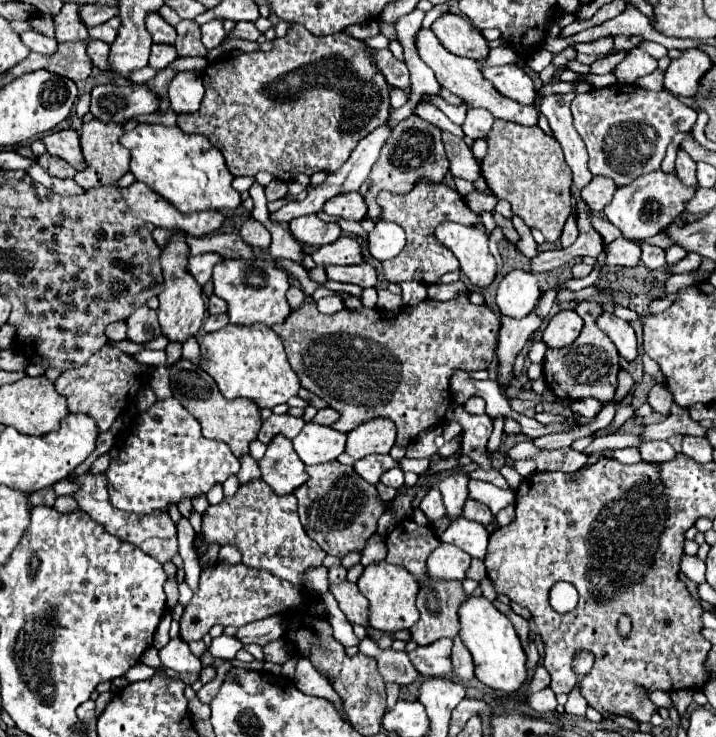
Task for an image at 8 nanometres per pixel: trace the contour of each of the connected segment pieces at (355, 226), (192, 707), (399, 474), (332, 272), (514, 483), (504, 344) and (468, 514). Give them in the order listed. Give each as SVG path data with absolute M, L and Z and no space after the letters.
M340 218L337 223L340 225L343 232L350 232L365 241L368 240L368 233L364 231L359 222L348 221Z
M198 698L188 702L188 712L192 714L194 720L206 720L206 718L210 718L210 706L202 704Z
M392 468L392 470L388 470L388 472L384 472L384 474L382 474L380 482L398 490L398 488L402 488L402 486L404 486L404 472L402 472L400 468Z
M358 264L358 266L326 266L326 274L330 280L336 282L350 282L358 284L362 288L376 286L376 268L370 264Z
M504 465L499 470L499 472L506 479L510 487L515 491L518 489L518 486L520 486L520 484L522 483L522 480L524 480L524 478L520 476L520 474L516 472L516 470L507 465Z
M536 310L532 312L532 314L528 314L528 318L500 318L502 320L502 328L500 328L500 338L498 338L498 350L496 350L496 354L498 354L498 362L500 362L500 378L498 378L498 382L500 382L500 386L508 386L508 382L510 382L510 378L512 378L512 364L514 364L514 358L516 358L516 354L526 346L526 342L530 340L530 336L542 326L542 316L538 316L536 314Z
M468 498L468 502L464 504L464 518L480 522L484 526L488 526L488 524L494 522L494 514L490 512L490 508L486 504L482 504L482 502L472 500L472 498Z

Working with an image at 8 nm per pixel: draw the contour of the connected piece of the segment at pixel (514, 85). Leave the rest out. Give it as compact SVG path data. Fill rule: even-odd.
M516 64L506 66L494 66L494 68L482 68L482 74L486 80L494 84L494 88L520 104L534 104L536 90L532 84L532 78Z

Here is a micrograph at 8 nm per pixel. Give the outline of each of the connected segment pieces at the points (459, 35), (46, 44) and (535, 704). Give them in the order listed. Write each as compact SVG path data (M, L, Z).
M444 14L432 24L432 32L452 54L482 60L488 56L486 38L460 14Z
M24 32L20 38L32 52L38 52L44 56L52 56L56 52L56 46L58 46L58 42L54 38L46 38L46 36L36 34L36 32Z
M544 688L536 694L530 694L528 696L528 706L538 712L538 714L550 714L558 708L558 702L556 702L556 694L550 690L550 688Z

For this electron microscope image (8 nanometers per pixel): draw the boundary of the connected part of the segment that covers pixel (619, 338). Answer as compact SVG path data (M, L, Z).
M602 312L600 318L596 320L596 324L616 344L616 348L624 360L636 358L636 354L638 354L636 352L636 336L634 336L634 328L630 326L630 322L620 320L610 312Z

